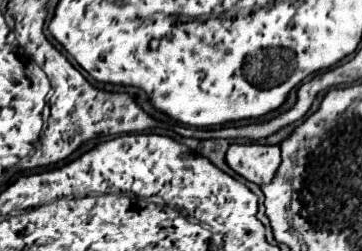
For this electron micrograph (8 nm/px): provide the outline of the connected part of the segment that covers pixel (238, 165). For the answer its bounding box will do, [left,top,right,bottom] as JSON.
[225,145,281,183]

